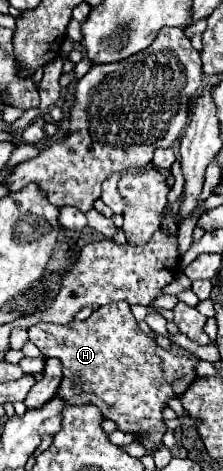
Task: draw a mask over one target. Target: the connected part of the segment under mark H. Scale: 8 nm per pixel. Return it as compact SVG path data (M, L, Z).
M112 302L106 306L100 306L92 312L92 316L84 322L74 320L68 326L56 326L40 322L32 328L28 328L30 340L40 348L40 352L46 358L60 358L62 360L62 384L60 384L60 396L68 404L96 404L106 418L114 420L118 424L118 430L122 432L134 432L140 436L142 444L148 444L152 452L156 452L162 446L162 434L166 430L162 422L162 408L170 398L178 398L184 388L196 378L194 364L196 356L192 356L188 350L172 344L172 350L162 350L158 344L154 344L138 326L134 316L130 314L128 302Z

